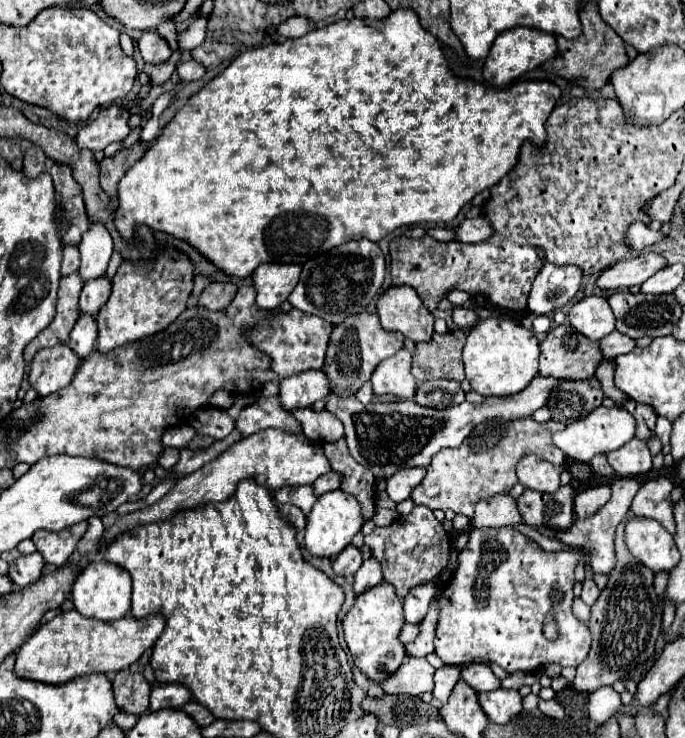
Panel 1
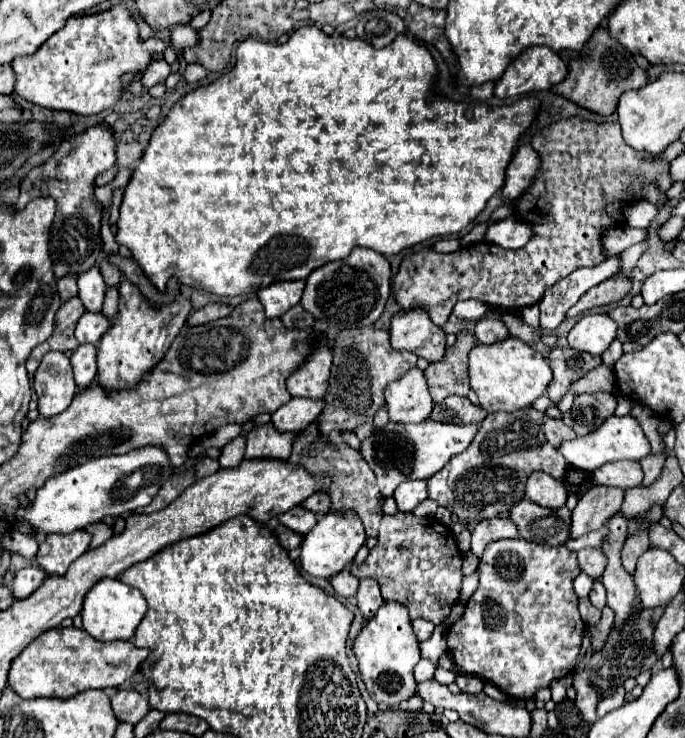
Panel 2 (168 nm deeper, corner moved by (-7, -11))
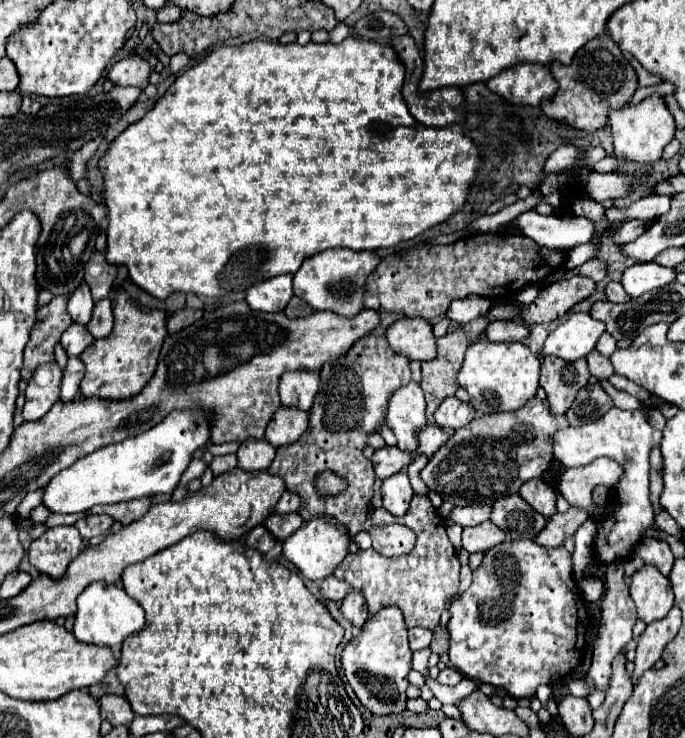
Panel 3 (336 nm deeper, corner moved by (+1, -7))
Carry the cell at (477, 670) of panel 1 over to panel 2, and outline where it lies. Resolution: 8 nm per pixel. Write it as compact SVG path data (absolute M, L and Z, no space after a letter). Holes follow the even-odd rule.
M460 674L456 678L456 684L462 692L470 692L470 694L478 694L484 688L484 680L478 676L470 676L470 674Z

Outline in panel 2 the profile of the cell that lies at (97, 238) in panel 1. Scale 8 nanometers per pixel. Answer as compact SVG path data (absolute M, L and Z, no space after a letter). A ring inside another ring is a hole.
M92 266L86 272L78 274L78 296L86 306L86 310L90 312L102 310L104 292L106 292L106 280L100 272L100 266Z

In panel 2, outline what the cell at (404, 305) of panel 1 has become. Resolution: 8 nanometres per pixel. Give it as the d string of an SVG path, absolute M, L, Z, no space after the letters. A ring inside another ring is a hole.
M414 308L398 312L390 322L390 340L396 350L410 350L428 362L438 362L444 356L444 332L426 316L426 310Z

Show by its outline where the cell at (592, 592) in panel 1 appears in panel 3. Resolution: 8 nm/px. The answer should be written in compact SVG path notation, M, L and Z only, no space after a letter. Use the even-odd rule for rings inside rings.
M584 576L580 582L578 582L580 590L582 590L582 596L586 602L596 602L602 592L604 592L604 582L596 576Z

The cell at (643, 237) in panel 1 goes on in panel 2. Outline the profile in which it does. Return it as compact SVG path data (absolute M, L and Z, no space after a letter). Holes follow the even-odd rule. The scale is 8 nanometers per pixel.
M620 256L606 258L602 264L592 266L592 268L578 268L570 276L562 278L554 286L550 286L542 300L538 302L540 306L540 328L542 330L554 330L560 326L560 322L566 318L566 312L586 294L592 286L618 276L622 268Z

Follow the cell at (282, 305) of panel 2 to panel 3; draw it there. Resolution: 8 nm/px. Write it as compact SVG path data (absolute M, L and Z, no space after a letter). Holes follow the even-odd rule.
M276 276L262 284L254 284L246 292L246 302L256 312L282 312L292 296L292 276Z

